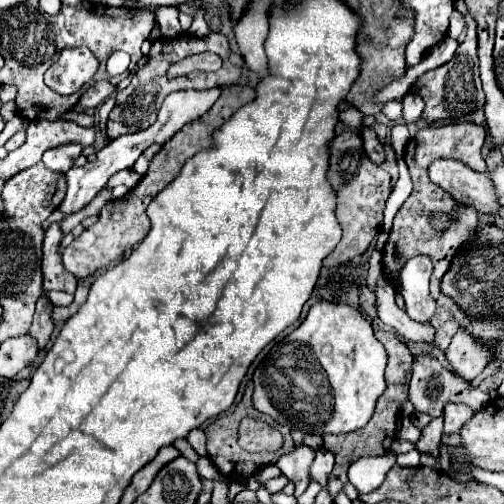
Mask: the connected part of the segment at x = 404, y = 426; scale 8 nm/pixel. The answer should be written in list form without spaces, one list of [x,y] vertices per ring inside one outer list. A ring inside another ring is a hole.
[[[401,417],[398,427],[398,437],[408,442],[418,442],[421,431],[413,425],[409,417]]]

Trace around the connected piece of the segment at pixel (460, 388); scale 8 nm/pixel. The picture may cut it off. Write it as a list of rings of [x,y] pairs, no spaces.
[[[415,356],[415,364],[413,364],[413,376],[411,376],[411,384],[409,384],[409,392],[411,392],[411,402],[415,406],[417,412],[425,412],[431,418],[437,418],[443,414],[443,406],[447,402],[463,403],[469,406],[474,413],[481,412],[487,404],[489,404],[489,396],[483,390],[467,390],[469,384],[461,382],[447,366],[443,366],[437,358],[433,356]]]

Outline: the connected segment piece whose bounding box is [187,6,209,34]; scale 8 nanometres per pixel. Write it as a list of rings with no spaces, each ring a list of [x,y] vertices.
[[[203,6],[195,8],[195,20],[193,20],[193,24],[191,24],[191,28],[187,32],[191,32],[191,34],[205,34],[205,30],[209,30],[207,22],[205,22],[205,14],[207,14],[207,10]]]

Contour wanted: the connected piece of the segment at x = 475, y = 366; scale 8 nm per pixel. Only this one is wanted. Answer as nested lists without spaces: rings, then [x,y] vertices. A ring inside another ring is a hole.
[[[457,332],[451,340],[451,346],[445,352],[451,370],[465,382],[471,382],[487,366],[491,352],[485,346],[479,346],[471,340],[469,334]]]

